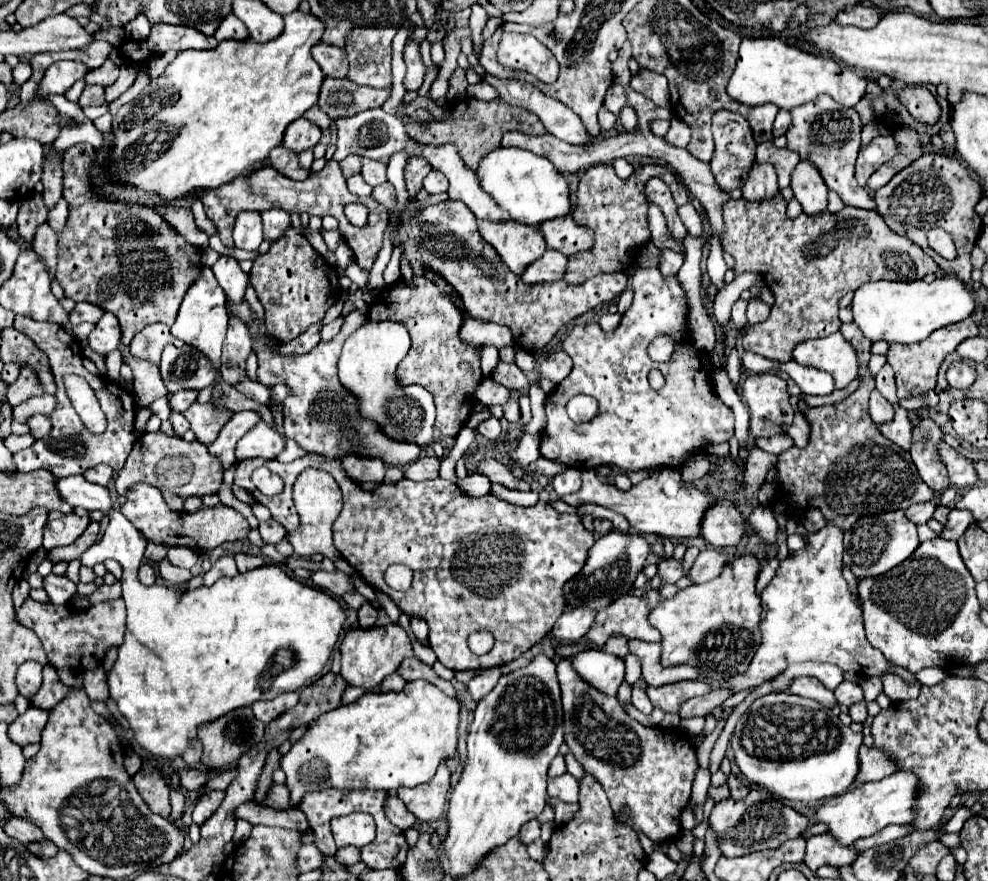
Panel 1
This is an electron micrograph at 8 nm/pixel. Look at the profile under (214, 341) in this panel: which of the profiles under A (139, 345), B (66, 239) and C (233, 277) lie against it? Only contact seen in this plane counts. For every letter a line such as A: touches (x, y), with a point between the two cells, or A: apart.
A: touches (175, 337)
B: touches (184, 295)
C: touches (218, 283)

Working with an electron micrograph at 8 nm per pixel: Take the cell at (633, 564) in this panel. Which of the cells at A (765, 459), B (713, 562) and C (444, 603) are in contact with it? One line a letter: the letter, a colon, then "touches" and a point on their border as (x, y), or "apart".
A: apart
B: apart
C: touches (575, 574)

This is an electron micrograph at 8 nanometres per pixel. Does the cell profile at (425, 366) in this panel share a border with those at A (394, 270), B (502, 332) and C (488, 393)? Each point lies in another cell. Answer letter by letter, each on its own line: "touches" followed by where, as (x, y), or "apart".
A: touches (394, 282)
B: touches (463, 338)
C: touches (476, 389)

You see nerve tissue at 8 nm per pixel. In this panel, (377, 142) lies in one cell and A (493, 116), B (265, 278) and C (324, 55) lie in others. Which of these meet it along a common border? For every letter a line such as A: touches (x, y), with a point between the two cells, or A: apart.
A: touches (411, 137)
B: apart
C: apart

